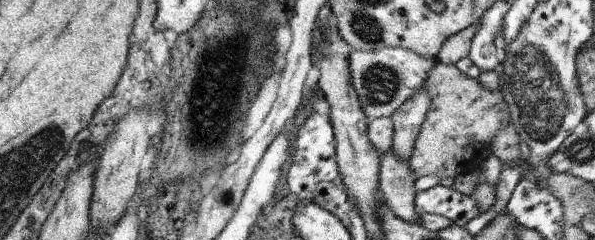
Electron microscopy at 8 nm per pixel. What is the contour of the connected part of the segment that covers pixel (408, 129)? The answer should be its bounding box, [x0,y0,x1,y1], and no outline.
[392,87,430,160]

